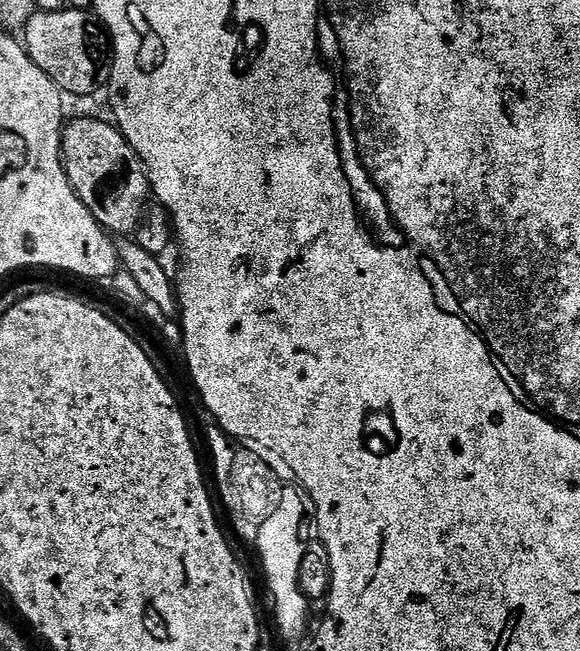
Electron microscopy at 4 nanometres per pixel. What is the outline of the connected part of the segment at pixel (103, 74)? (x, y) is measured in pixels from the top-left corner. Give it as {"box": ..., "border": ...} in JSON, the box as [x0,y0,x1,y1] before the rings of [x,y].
{"box":[22,6,110,96],"border":[[[67,6],[61,12],[37,10],[22,29],[22,43],[32,64],[52,79],[64,94],[73,92],[76,96],[92,96],[110,72],[101,25],[93,22],[88,28],[88,15],[87,11]]]}

